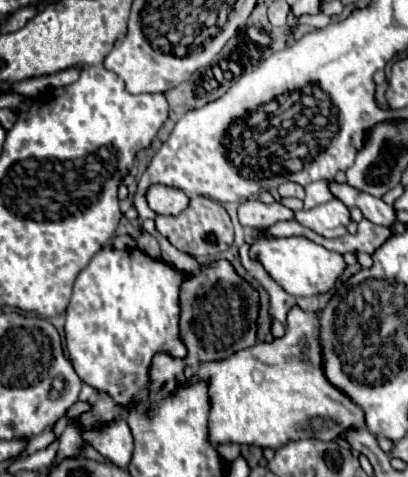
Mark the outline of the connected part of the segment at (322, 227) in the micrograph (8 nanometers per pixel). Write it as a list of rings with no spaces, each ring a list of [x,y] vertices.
[[[335,198],[311,210],[295,212],[295,220],[323,238],[339,238],[347,234],[347,224],[351,218],[349,218],[349,208]]]

